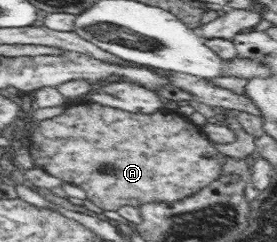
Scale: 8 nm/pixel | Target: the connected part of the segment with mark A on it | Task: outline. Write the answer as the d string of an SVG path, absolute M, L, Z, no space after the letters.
M81 103L78 105L66 105L63 113L37 123L37 127L30 133L29 149L34 160L35 167L45 170L49 175L54 175L62 180L62 182L69 182L75 184L77 187L83 189L86 197L93 201L97 207L107 211L117 211L123 205L133 205L140 207L143 204L151 202L175 202L183 198L189 197L203 189L209 183L215 181L223 172L224 164L227 157L217 151L214 142L203 133L202 129L197 128L187 116L173 111L157 110L152 114L131 113L130 111L123 111L115 109L113 106L101 105L97 103Z

